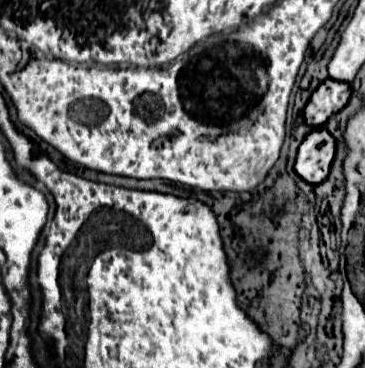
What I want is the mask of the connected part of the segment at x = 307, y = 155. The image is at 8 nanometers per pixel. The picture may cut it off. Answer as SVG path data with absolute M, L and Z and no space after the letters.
M325 127L311 129L309 135L299 145L295 171L307 183L315 183L315 185L321 183L329 175L331 163L335 159L335 149L337 149L337 141Z

